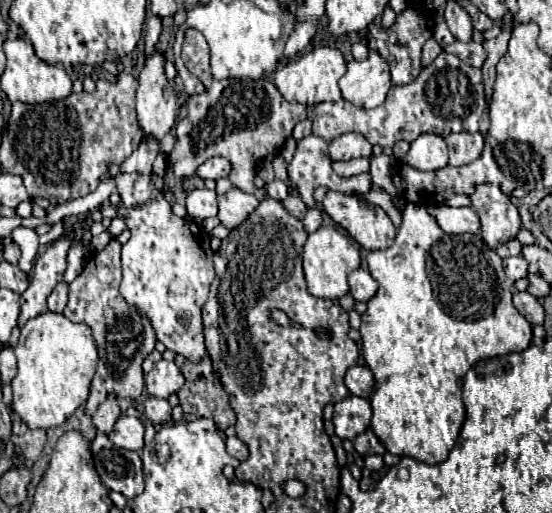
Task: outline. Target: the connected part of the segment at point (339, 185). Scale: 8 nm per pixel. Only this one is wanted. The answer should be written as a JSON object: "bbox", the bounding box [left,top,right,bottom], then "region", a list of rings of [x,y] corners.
{"bbox":[288,135,372,207],"region":[[[308,135],[304,139],[298,141],[298,149],[294,153],[294,159],[290,161],[288,165],[288,175],[290,179],[298,185],[298,191],[300,191],[300,197],[302,201],[312,207],[317,205],[314,200],[314,189],[318,187],[328,187],[332,191],[344,191],[344,193],[366,193],[368,189],[372,189],[372,179],[370,179],[370,173],[366,175],[360,175],[360,177],[338,177],[334,171],[332,171],[332,159],[328,157],[328,143],[322,139],[322,137],[316,137],[316,135]]]}

